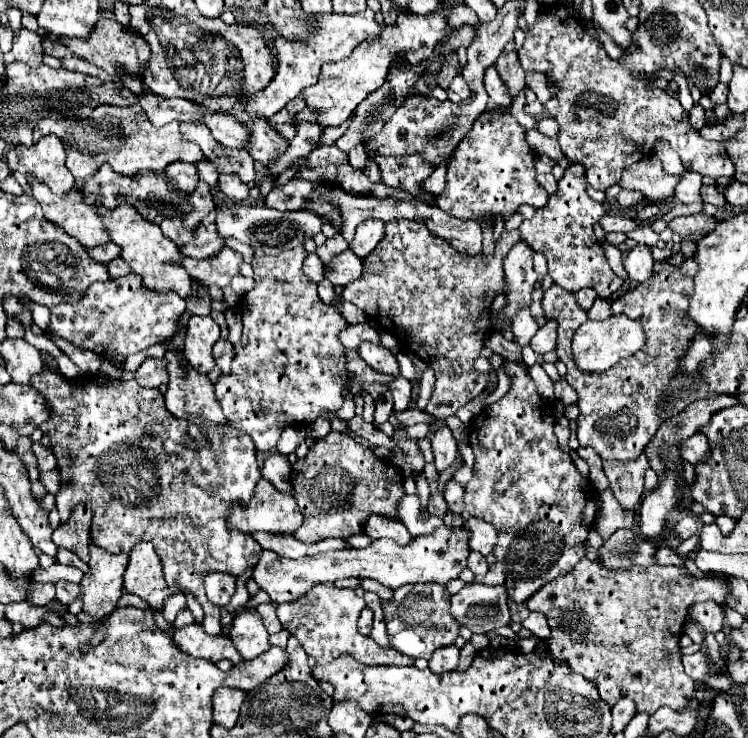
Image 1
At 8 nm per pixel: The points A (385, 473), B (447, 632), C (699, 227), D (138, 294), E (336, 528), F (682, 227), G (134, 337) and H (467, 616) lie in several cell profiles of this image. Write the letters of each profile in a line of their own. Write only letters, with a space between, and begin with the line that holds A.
A E
B
C F
D G
H

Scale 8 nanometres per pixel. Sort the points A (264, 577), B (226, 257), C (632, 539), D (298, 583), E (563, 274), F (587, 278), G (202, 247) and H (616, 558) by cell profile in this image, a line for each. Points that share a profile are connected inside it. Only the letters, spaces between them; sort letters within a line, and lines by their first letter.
A D
B
C H
E F
G

